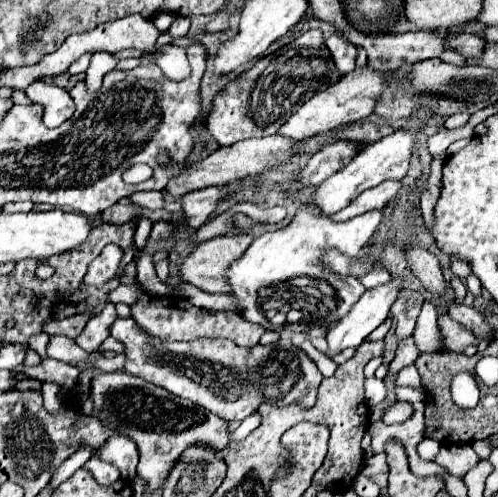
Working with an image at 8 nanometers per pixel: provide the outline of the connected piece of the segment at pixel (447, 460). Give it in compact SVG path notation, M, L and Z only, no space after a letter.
M469 443L443 445L435 462L451 475L463 478L480 460Z

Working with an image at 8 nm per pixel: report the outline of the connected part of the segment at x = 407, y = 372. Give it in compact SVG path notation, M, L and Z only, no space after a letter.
M408 365L408 367L404 367L404 369L398 373L396 385L426 391L426 389L424 389L424 385L422 385L422 381L420 381L420 375L418 375L418 371L416 371L416 367L414 367L414 365Z

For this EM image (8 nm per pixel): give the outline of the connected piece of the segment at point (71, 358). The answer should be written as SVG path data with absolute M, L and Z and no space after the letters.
M52 337L50 345L48 345L48 357L76 365L76 363L86 363L86 361L96 361L98 357L102 357L100 351L94 353L86 353L82 347L78 347L72 339L68 337Z

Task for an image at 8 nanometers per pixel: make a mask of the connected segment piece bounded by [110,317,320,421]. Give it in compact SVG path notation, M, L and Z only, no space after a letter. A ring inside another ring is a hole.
M120 317L112 323L110 335L126 345L126 371L130 375L160 385L162 389L182 399L190 399L226 421L242 421L244 417L252 415L264 401L262 387L300 385L300 389L306 389L306 383L300 383L296 375L320 375L314 361L288 339L280 339L278 343L266 347L240 347L228 339L196 339L190 343L172 343L154 339L146 335L132 319ZM288 375L292 375L292 385L286 385Z

